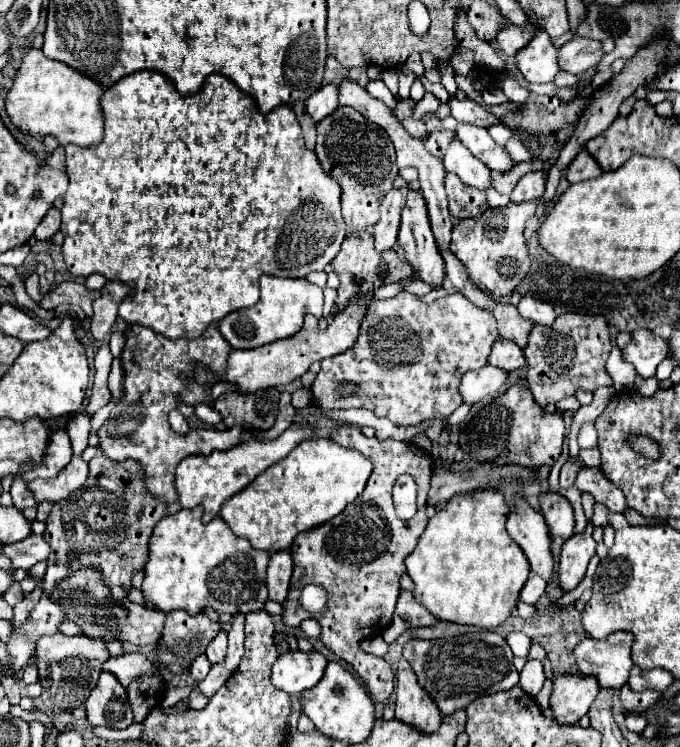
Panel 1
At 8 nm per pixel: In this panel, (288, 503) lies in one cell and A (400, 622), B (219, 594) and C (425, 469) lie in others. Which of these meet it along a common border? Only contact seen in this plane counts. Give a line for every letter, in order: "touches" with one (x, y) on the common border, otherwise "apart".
A: apart
B: touches (242, 536)
C: touches (351, 502)

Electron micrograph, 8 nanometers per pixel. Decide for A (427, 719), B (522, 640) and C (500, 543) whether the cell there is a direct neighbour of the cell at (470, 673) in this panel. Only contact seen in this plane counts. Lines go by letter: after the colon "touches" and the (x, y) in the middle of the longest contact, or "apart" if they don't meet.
A: touches (422, 687)
B: touches (509, 647)
C: touches (485, 629)

